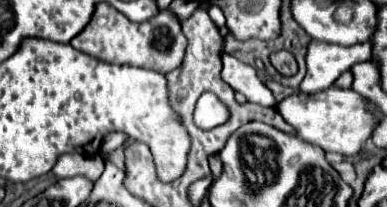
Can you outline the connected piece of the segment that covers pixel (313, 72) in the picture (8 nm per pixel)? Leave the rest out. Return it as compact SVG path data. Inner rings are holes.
M309 41L305 63L307 75L301 81L303 93L317 93L333 85L333 81L351 69L351 65L371 59L371 43L355 43L351 47L339 47L325 41Z

